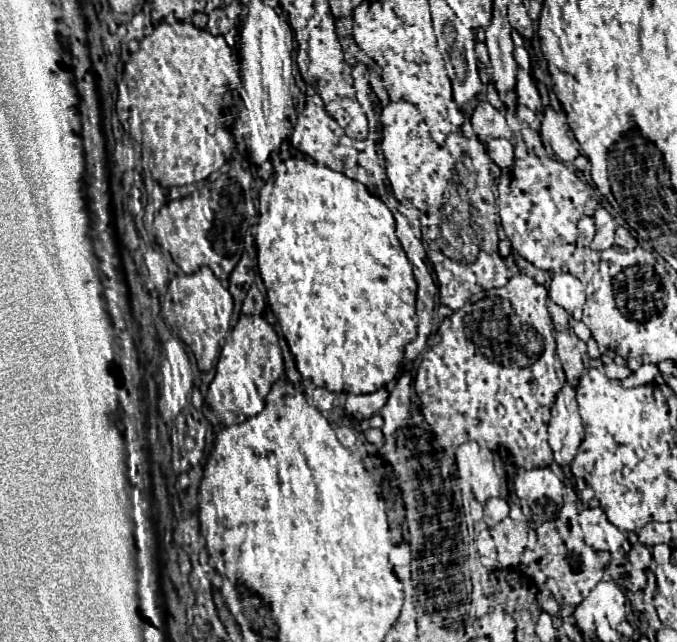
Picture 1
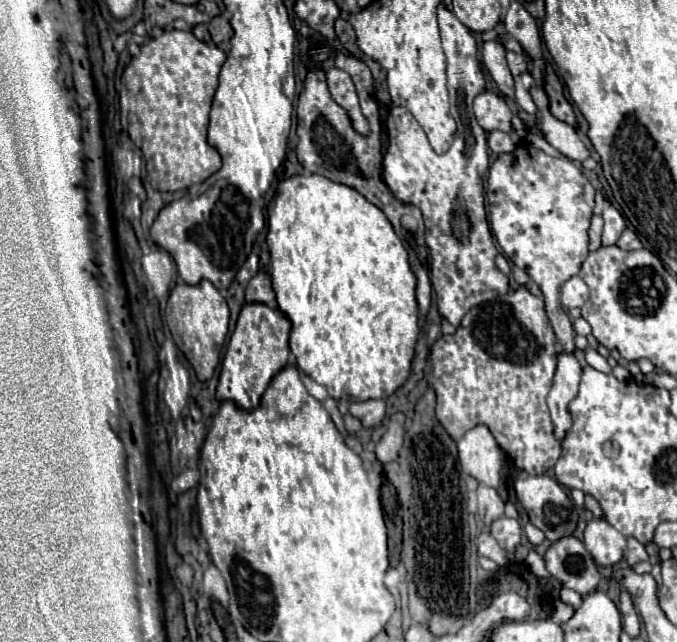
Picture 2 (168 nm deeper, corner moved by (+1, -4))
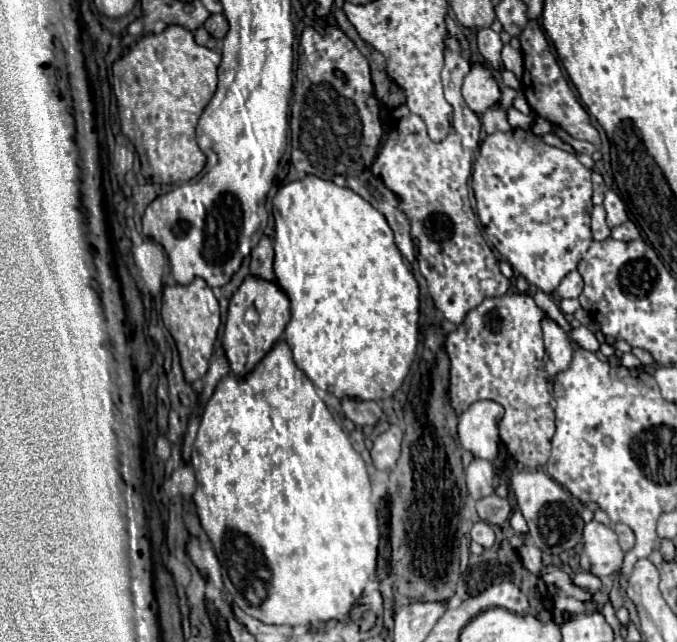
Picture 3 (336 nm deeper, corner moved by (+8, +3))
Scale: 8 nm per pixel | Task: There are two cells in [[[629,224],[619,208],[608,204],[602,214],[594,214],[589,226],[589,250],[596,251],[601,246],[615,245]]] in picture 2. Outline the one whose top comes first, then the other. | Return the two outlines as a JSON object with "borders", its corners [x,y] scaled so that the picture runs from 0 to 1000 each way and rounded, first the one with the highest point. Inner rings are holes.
{"borders":[[[[898,316],[889,330],[889,338],[892,343],[889,383],[908,382],[929,349],[922,341],[922,335],[919,335],[914,324]]],[[[877,333],[870,352],[870,389],[880,391],[889,383],[889,361],[892,357],[892,343],[889,333]]]]}

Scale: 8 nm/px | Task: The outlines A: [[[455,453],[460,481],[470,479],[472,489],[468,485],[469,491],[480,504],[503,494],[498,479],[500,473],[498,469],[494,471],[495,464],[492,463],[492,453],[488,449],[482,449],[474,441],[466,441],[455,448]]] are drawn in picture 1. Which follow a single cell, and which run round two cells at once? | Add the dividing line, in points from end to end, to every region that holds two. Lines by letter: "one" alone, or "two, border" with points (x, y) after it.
A: one

